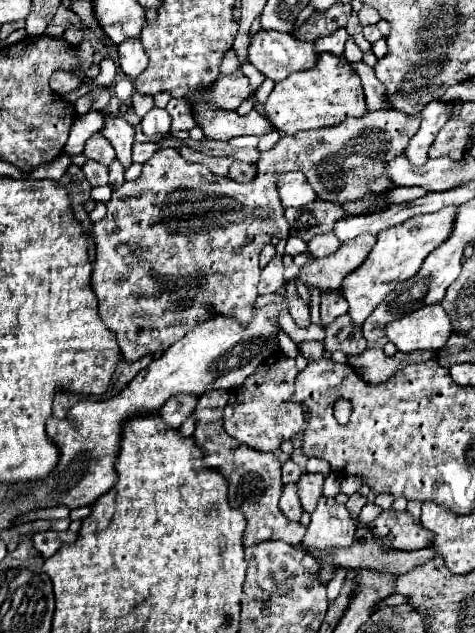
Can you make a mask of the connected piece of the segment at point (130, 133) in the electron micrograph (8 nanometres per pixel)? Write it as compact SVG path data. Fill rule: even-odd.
M106 115L102 135L112 143L116 149L118 161L128 169L132 165L132 145L134 145L134 127L126 123L122 117Z

